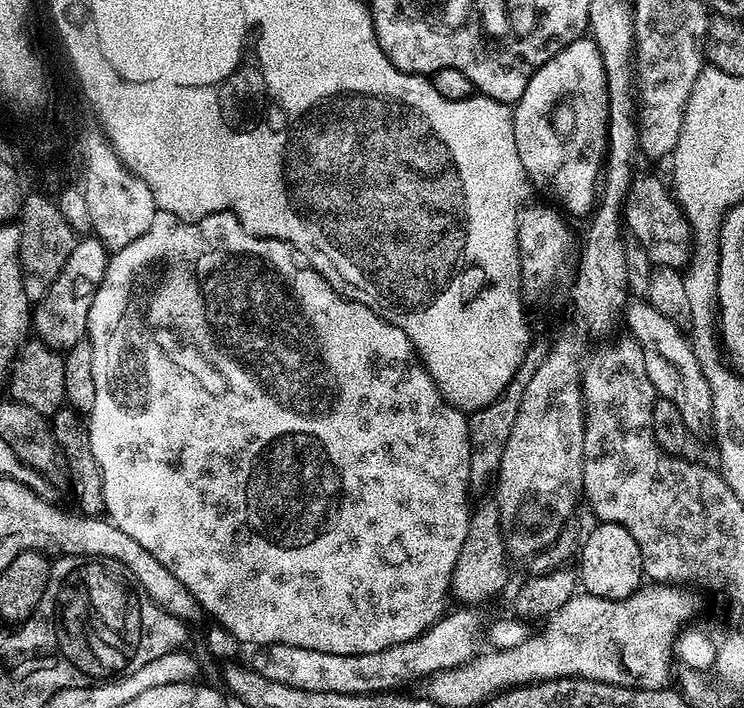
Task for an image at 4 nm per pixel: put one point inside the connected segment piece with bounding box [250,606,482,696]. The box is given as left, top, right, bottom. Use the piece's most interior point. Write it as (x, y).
(450, 643)

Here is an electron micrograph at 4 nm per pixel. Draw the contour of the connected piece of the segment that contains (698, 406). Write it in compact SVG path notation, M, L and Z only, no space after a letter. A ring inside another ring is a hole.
M647 302L629 303L626 316L627 312L631 339L642 350L642 362L650 382L656 387L657 397L674 402L689 433L704 432L707 428L709 431L713 427L712 391L706 382L706 374L702 374L701 357L696 356L695 350L688 345L681 327L663 317Z

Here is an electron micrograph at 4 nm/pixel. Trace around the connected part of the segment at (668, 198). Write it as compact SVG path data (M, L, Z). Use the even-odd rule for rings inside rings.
M633 175L624 199L622 220L630 235L642 242L642 250L646 250L656 268L687 269L694 256L692 227L665 181L663 184L656 176Z

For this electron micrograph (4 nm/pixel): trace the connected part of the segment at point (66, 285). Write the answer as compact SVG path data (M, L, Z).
M88 234L77 239L70 258L66 258L66 266L62 266L62 274L54 278L50 290L35 305L30 316L31 327L43 344L49 344L57 350L66 350L74 346L74 342L87 337L90 302L94 302L94 294L104 280L109 255L109 249L95 236Z

